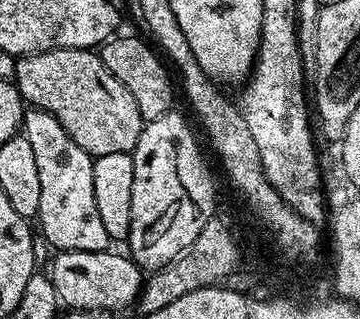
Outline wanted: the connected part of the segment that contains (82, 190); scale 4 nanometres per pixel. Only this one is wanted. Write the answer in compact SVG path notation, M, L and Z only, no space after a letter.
M30 107L25 113L23 135L31 142L31 150L35 150L35 167L39 170L39 210L36 219L41 220L41 232L47 243L57 252L67 250L91 250L104 252L111 241L103 222L99 219L99 206L95 206L95 174L93 173L94 157L75 142L57 119L43 110Z

